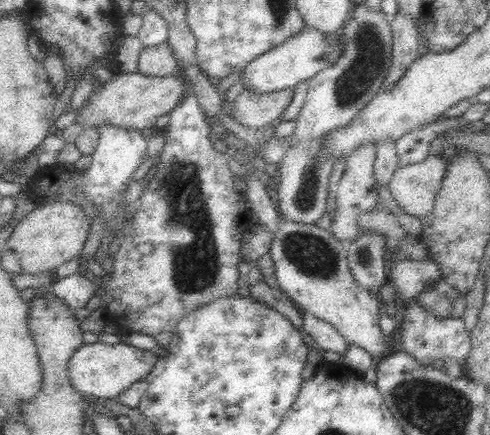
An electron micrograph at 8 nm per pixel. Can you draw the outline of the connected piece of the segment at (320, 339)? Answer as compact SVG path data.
M302 312L302 315L303 324L301 329L305 330L320 348L333 351L340 356L345 356L348 353L350 345L330 323L321 321L318 317L307 312Z

